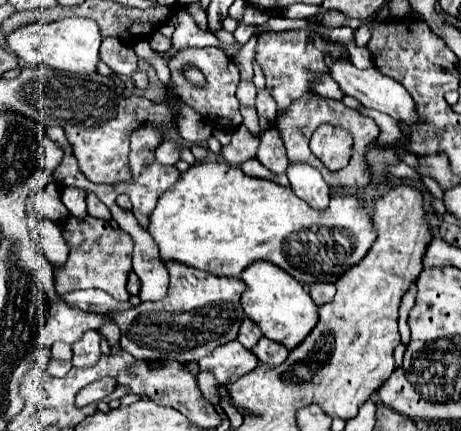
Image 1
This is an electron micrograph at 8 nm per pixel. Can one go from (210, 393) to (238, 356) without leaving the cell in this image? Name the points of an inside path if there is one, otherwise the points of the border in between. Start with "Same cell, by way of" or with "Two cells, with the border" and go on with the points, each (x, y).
Two cells, with the border (200, 371), (213, 373), (213, 376), (220, 382), (220, 385)

